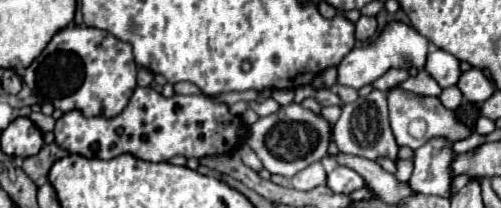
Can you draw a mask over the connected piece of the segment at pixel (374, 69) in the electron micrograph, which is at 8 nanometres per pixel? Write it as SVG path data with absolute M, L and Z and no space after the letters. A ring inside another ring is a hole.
M389 22L379 36L375 38L375 42L363 46L363 48L353 48L343 62L339 64L339 84L343 86L351 86L355 90L359 90L365 84L373 84L377 78L381 78L389 68L417 68L421 70L425 66L425 58L429 52L429 40L425 36L421 36L417 30L413 30L409 24L405 22Z

